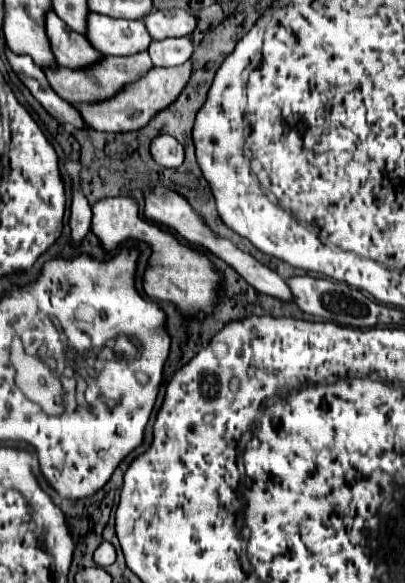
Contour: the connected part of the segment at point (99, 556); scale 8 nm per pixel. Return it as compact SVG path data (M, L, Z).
M103 541L99 545L99 549L95 551L95 563L101 567L109 567L109 565L113 565L113 561L115 561L115 547L113 547L113 543Z

